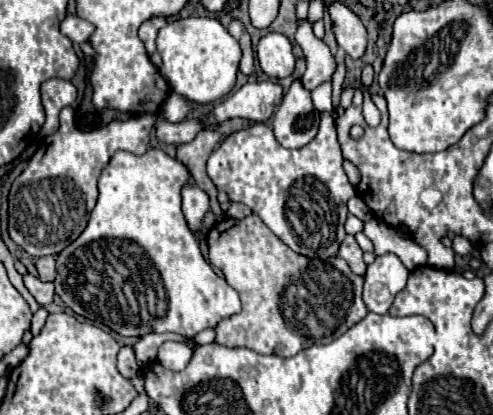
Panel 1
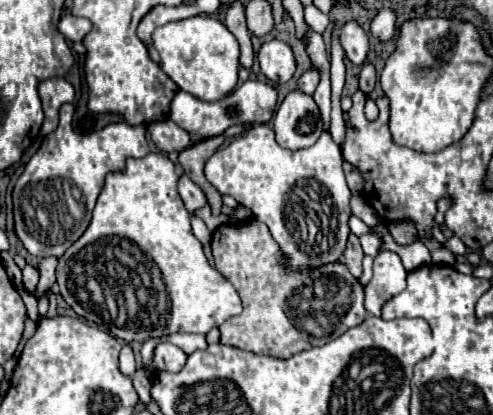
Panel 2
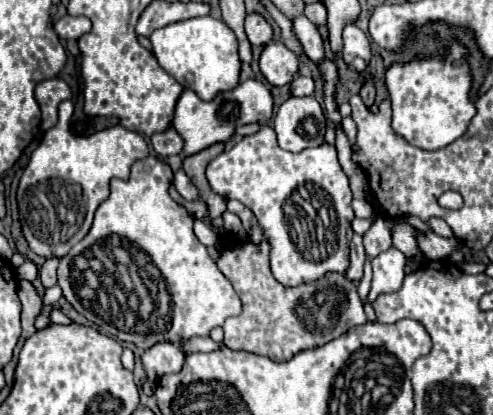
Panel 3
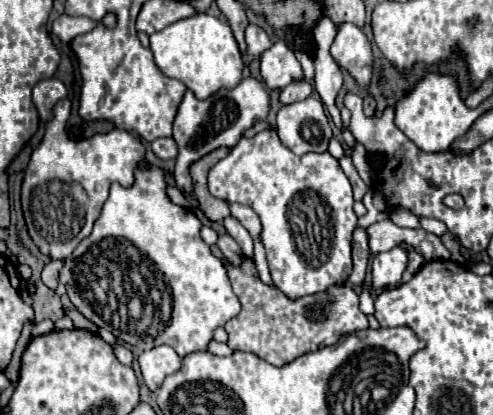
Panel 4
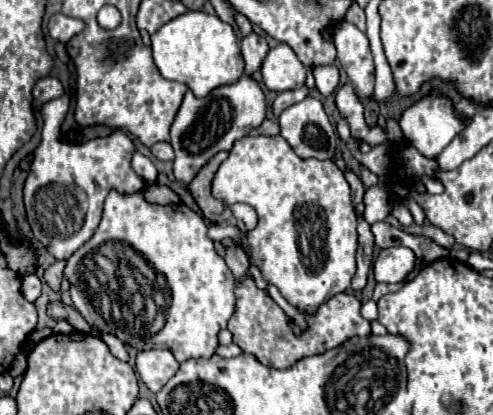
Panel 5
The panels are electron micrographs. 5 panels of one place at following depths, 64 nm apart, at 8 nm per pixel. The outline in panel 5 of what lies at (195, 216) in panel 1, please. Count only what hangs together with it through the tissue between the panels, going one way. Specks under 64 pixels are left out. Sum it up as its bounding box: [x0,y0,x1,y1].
[170,76,266,184]

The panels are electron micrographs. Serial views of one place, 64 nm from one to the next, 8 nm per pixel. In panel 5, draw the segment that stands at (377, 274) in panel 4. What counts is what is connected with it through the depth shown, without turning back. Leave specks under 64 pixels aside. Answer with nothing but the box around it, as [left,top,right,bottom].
[374,246,416,282]

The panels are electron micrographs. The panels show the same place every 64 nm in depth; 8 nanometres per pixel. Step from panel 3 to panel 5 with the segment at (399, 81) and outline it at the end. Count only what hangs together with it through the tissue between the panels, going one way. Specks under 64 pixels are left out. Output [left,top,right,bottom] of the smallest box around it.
[400,96,466,158]

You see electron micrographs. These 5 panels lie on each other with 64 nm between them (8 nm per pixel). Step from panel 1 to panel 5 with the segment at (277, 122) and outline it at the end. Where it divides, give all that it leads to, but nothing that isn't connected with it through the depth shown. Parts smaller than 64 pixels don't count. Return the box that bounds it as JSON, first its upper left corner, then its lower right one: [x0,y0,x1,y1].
[280,96,338,160]

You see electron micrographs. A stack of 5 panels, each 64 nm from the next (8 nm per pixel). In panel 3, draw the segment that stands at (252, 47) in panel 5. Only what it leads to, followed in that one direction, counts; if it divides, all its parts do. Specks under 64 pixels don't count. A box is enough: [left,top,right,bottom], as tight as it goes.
[246,14,272,46]

